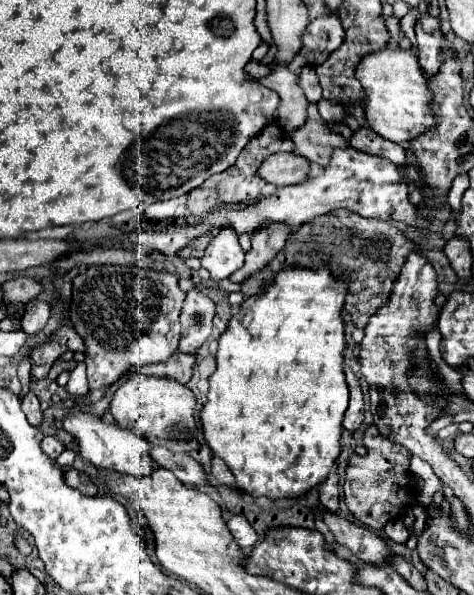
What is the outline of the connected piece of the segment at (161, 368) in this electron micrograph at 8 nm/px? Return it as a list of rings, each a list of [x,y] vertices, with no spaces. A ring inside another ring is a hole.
[[[176,351],[168,361],[164,363],[154,363],[148,367],[142,367],[142,373],[152,375],[152,377],[166,377],[166,379],[174,379],[182,385],[186,385],[192,379],[192,369],[194,369],[196,357],[194,355],[186,355]]]

